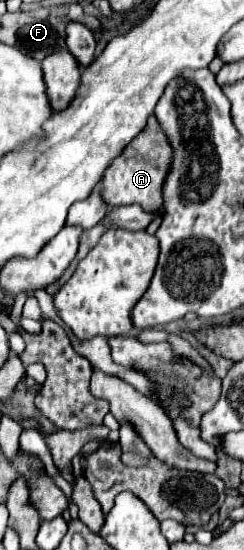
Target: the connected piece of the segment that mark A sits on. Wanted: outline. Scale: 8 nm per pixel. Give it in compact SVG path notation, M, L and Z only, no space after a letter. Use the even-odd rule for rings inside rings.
M154 115L150 117L150 123L144 127L144 131L114 159L114 163L106 169L102 193L110 207L120 205L132 205L138 203L144 211L156 211L162 205L162 183L166 181L166 175L170 171L172 163L172 147L158 123L154 123Z

